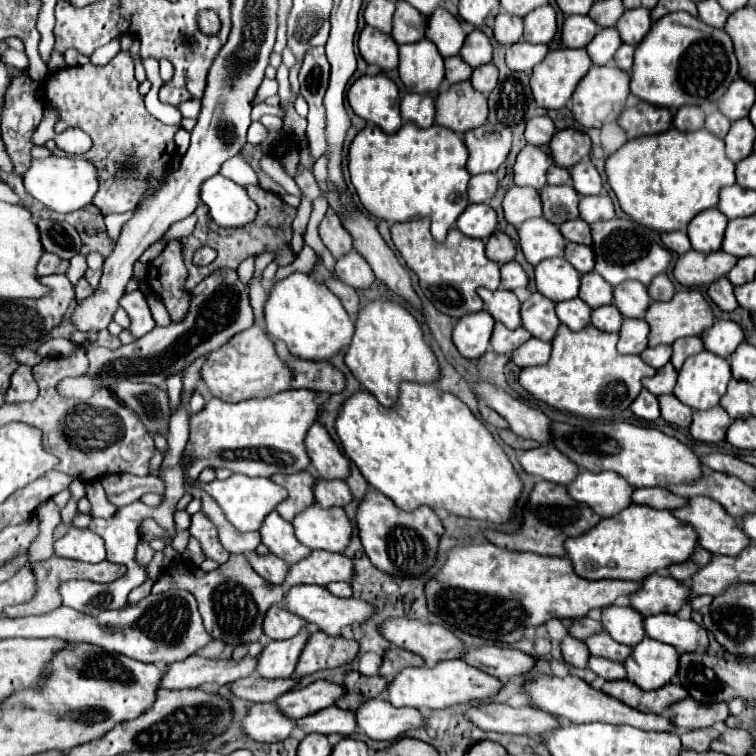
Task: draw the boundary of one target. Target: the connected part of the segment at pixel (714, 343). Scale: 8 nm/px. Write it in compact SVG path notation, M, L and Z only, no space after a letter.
M715 321L711 329L705 329L701 333L701 341L707 351L719 355L719 357L731 357L731 353L737 349L737 345L743 341L743 329L733 321Z

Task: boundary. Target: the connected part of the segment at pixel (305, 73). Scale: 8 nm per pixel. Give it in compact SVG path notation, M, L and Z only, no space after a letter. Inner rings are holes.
M313 47L307 51L301 71L299 71L299 81L301 81L301 95L309 103L309 115L307 115L307 143L313 161L317 161L323 155L323 93L327 91L327 77L329 77L329 65L327 65L327 55L325 47Z

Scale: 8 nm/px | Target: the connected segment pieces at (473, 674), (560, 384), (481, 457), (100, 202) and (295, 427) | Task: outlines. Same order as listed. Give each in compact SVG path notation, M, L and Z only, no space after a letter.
M463 659L439 661L433 667L403 667L397 677L387 685L387 701L395 707L415 707L415 709L443 709L457 703L469 703L473 699L487 699L495 695L501 681L467 665Z
M561 325L551 341L553 351L547 365L525 367L519 375L519 383L535 399L559 411L569 411L587 419L611 419L635 401L643 389L641 379L655 375L655 369L645 365L639 355L621 355L615 347L617 341L617 333L603 333L593 325L577 333Z
M403 381L399 387L399 399L393 407L383 407L369 391L357 391L343 403L335 421L335 431L345 455L359 467L367 483L387 495L399 509L409 511L419 505L431 509L443 507L459 517L505 523L521 493L521 481L513 471L511 461L487 427L461 399L435 385Z
M119 51L107 65L95 67L91 63L79 65L79 67L65 67L59 71L49 73L49 77L43 81L45 87L45 107L57 111L59 121L55 123L55 133L61 133L63 127L79 127L83 129L91 139L93 147L83 155L87 161L91 161L99 173L99 191L93 197L93 205L99 207L101 215L113 215L113 213L127 213L137 207L137 201L141 201L143 193L147 191L149 177L155 177L161 181L167 173L169 159L173 159L175 151L175 133L179 131L177 125L165 125L159 119L155 119L143 105L143 97L139 93L139 83L133 75L133 61L127 51Z
M289 389L273 397L247 399L241 403L223 403L211 399L205 407L189 415L189 441L183 451L187 465L183 469L185 493L193 493L193 483L207 467L225 467L249 477L269 477L271 473L297 473L309 465L305 451L305 433L315 423L315 391Z

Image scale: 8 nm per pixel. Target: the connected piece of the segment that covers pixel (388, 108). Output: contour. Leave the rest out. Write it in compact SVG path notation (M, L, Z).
M363 75L347 91L351 109L365 121L373 121L385 133L395 133L401 125L399 89L387 75Z

